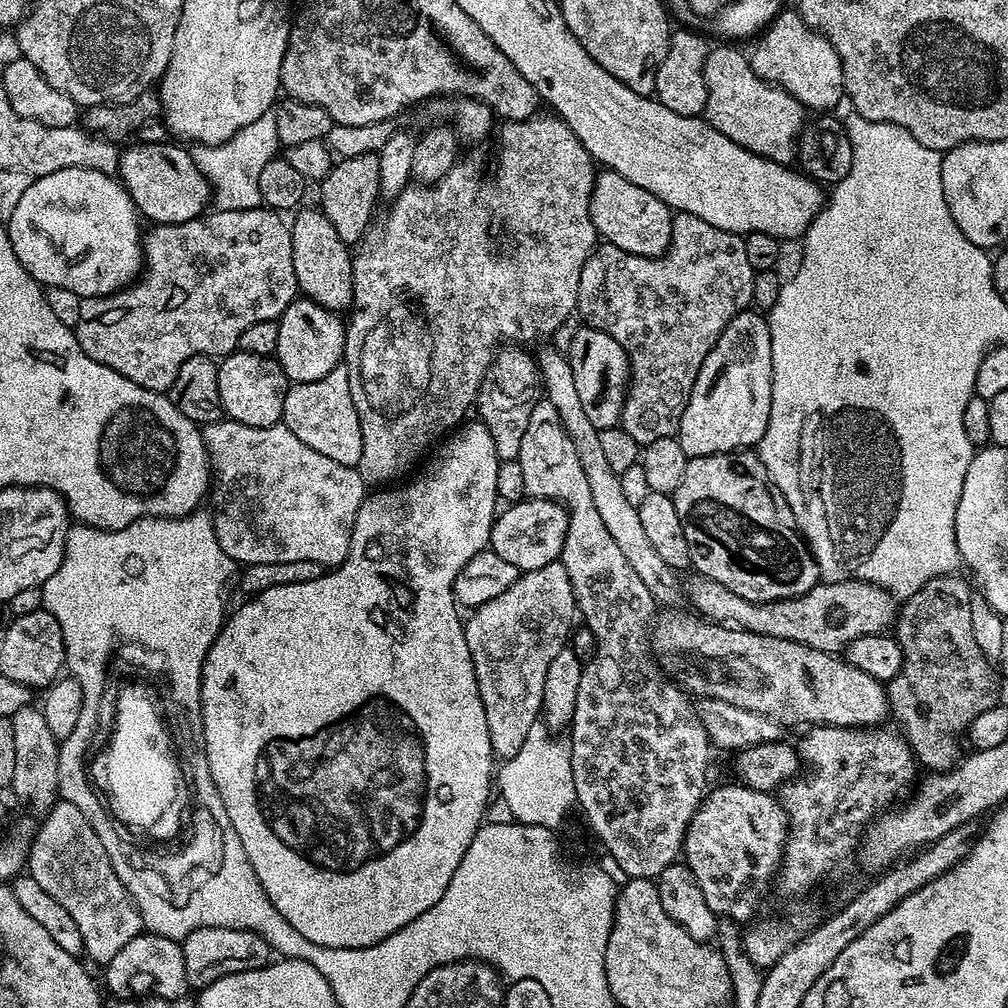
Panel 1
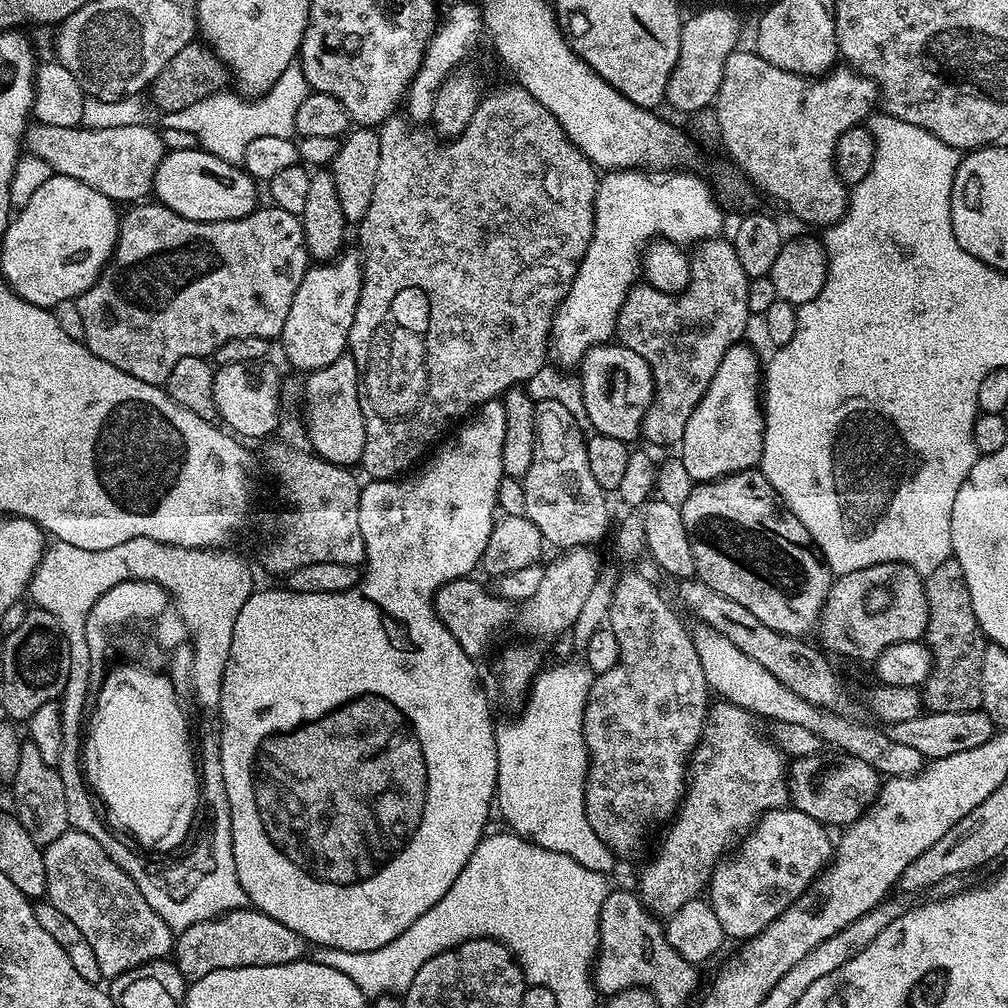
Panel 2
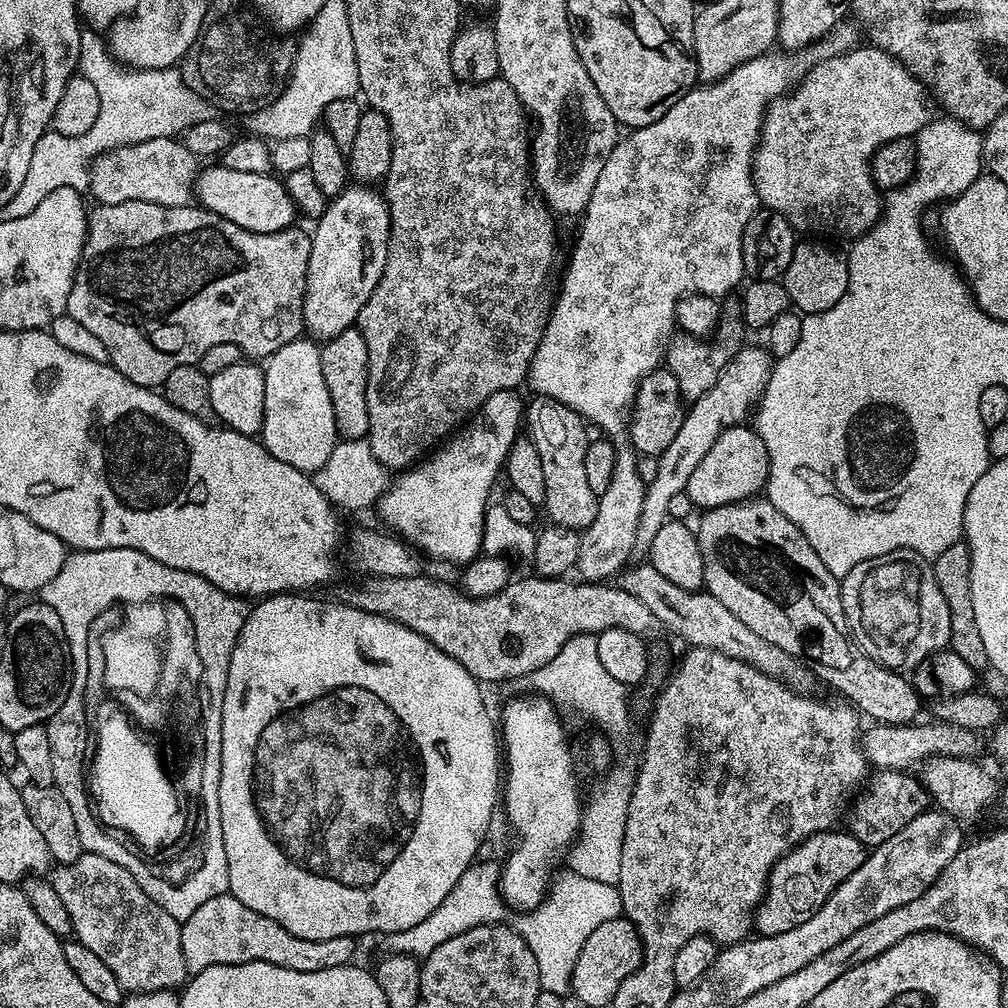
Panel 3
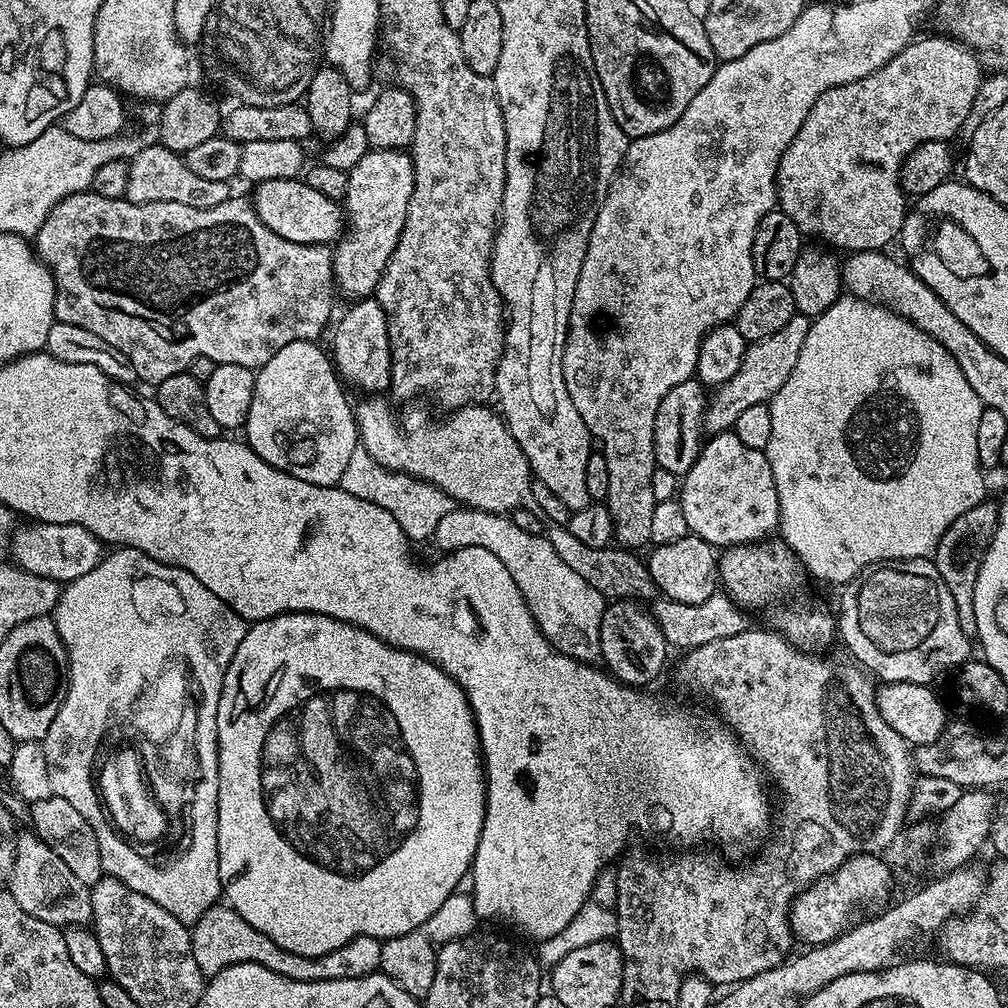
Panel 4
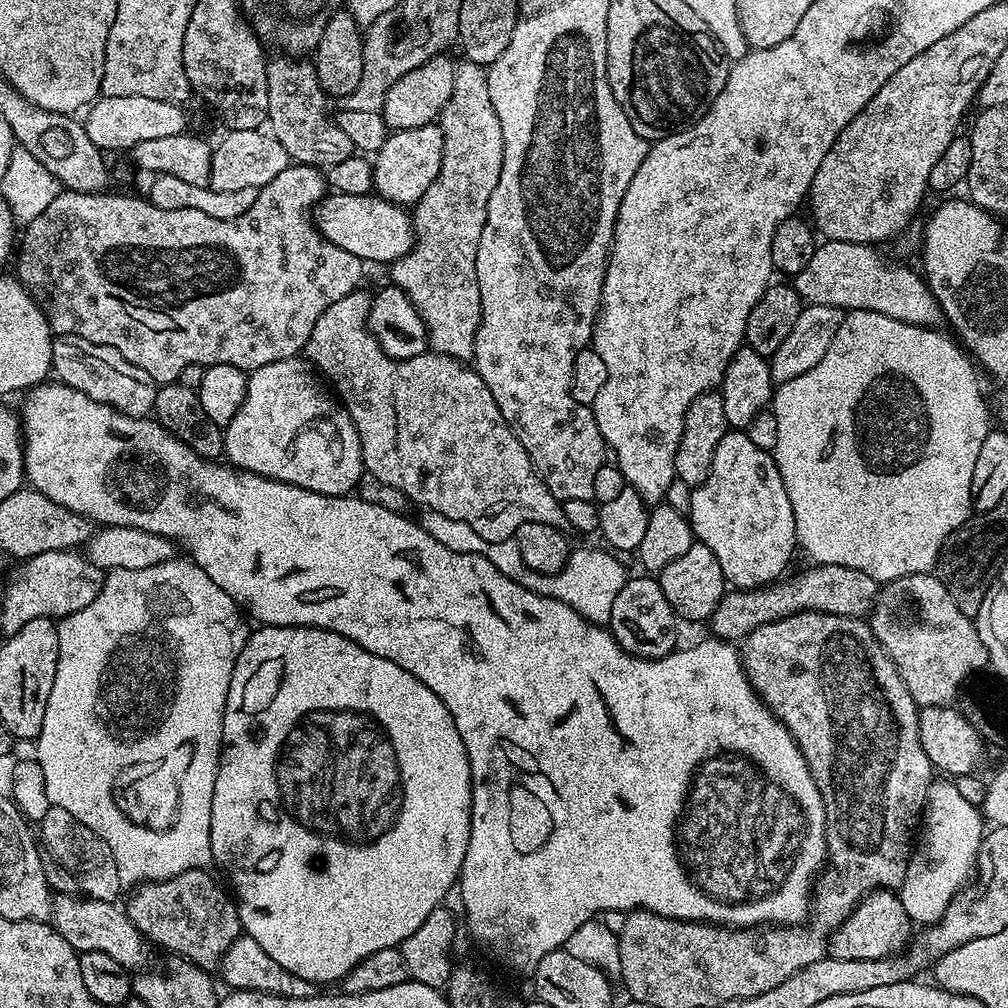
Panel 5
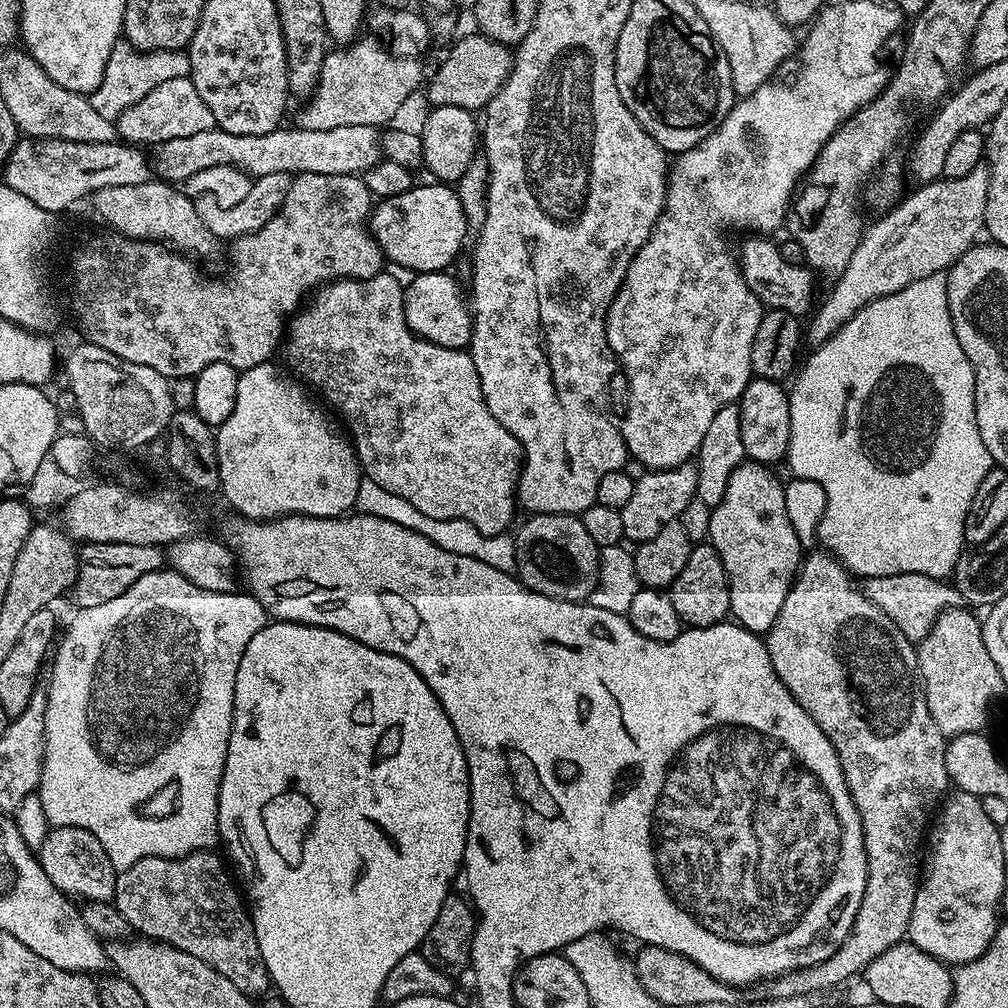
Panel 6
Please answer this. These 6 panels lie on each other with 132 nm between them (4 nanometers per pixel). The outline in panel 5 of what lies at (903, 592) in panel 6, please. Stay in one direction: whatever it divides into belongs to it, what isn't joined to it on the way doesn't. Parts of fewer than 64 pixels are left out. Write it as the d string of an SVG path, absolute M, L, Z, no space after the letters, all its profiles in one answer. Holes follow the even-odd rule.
M816 564L808 567L812 568L798 573L793 580L781 578L763 588L725 591L710 617L711 635L717 640L740 642L758 630L758 626L778 622L799 612L825 612L857 618L867 617L871 613L878 599L878 582L870 578L870 574L862 574L862 570L850 570L850 566Z

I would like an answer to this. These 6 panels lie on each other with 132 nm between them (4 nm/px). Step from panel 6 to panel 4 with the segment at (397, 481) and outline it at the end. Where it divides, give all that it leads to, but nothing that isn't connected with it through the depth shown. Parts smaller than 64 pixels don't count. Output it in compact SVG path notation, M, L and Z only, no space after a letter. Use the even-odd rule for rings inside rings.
M368 394L364 400L355 401L356 431L362 447L369 452L374 461L391 471L405 472L430 483L452 498L457 505L477 508L483 512L511 514L515 508L532 508L536 499L532 493L533 474L522 446L514 442L510 430L504 425L499 411L488 409L484 404L467 404L465 408L449 411L445 420L427 420L416 406L408 406L400 420L392 416L385 397ZM549 523L546 535L554 550L558 550L558 558L562 558L562 562L566 562L566 566L570 566L574 574L586 578L586 582L590 582L590 586L594 586L594 590L598 590L598 594L602 594L609 601L635 598L640 602L648 602L657 595L656 584L648 573L648 565L641 557L640 560L636 557L639 555L635 551L623 546L586 546L586 542L574 538L574 534L570 534L570 530L563 524Z

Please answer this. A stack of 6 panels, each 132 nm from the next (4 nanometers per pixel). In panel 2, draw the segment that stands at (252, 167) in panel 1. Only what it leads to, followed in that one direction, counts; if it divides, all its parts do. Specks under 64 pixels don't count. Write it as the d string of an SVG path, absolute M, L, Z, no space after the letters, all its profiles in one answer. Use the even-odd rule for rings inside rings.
M293 66L284 71L282 78L278 78L278 82L274 82L272 89L263 96L248 99L239 98L232 90L216 92L194 102L194 106L186 106L186 110L171 113L170 120L174 131L196 136L195 143L204 151L239 165L246 154L246 146L250 146L254 138L289 138L295 133L294 114L298 114L298 106L302 106L309 91L302 70Z

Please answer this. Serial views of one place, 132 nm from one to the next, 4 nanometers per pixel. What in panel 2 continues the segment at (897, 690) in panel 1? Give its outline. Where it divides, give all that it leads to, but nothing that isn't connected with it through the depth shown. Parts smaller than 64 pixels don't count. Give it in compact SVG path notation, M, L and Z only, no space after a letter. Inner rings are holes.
M949 558L938 566L938 570L927 573L923 582L928 625L922 640L932 656L932 671L922 685L923 707L928 712L961 712L980 708L980 671L986 640L976 621L962 566L955 558Z

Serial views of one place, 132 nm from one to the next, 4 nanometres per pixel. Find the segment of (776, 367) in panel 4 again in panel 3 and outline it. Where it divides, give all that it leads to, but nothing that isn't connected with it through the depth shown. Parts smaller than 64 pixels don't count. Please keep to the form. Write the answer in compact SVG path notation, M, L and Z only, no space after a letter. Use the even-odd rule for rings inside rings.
M741 347L740 351L734 354L734 358L730 358L730 362L722 370L722 374L718 374L718 382L714 382L714 386L710 386L710 390L706 390L706 394L702 394L702 398L691 401L690 407L684 413L682 426L678 426L678 435L674 437L674 442L670 442L670 446L666 446L666 450L662 450L662 454L656 457L658 471L654 474L654 482L646 485L644 490L642 515L638 517L638 534L634 534L633 553L648 553L650 542L654 542L654 534L658 534L658 530L662 530L662 526L670 518L668 514L670 502L677 494L686 491L690 482L690 474L694 474L694 470L698 470L698 462L702 462L702 458L706 458L710 446L714 446L714 442L724 431L737 427L743 421L740 419L748 411L749 415L757 407L760 397L764 395L764 387L768 385L773 363L774 356L771 356L766 349Z

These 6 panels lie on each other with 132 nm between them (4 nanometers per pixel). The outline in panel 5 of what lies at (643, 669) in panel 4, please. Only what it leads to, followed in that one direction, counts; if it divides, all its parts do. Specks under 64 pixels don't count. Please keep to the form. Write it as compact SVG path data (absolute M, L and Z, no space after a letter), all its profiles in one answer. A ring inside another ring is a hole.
M648 574L633 575L618 590L618 598L614 598L614 610L610 610L610 622L607 627L612 636L631 656L641 656L643 660L657 660L659 656L668 656L677 651L676 611L666 602L666 594L662 594L659 579Z

